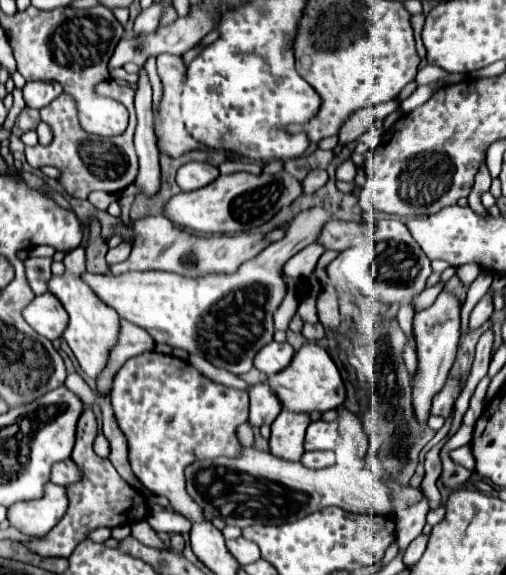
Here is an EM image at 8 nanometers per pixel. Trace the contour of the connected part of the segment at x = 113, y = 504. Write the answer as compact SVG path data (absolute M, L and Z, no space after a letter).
M84 408L82 416L78 420L78 426L76 426L76 444L74 444L74 452L72 452L72 460L84 472L84 480L80 484L66 486L70 506L68 506L66 516L60 520L60 524L56 524L56 528L52 528L52 532L48 532L44 540L26 544L30 550L40 552L40 556L68 558L74 552L74 548L86 538L88 530L94 530L100 526L114 528L114 526L122 526L122 524L132 524L132 522L144 520L148 516L146 498L140 492L136 492L126 480L120 478L116 468L110 464L110 460L96 456L96 452L92 450L94 438L96 438L96 418L94 418L92 408Z

